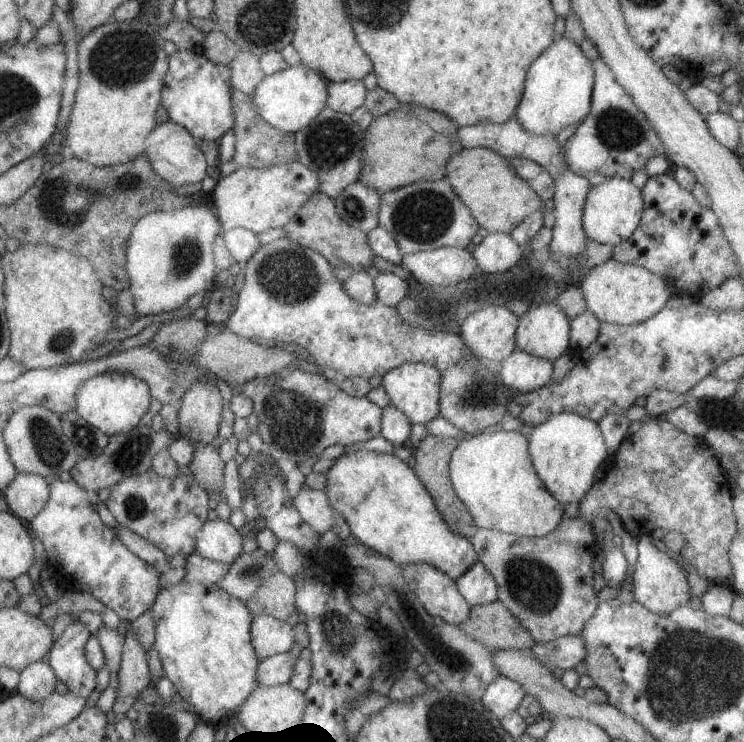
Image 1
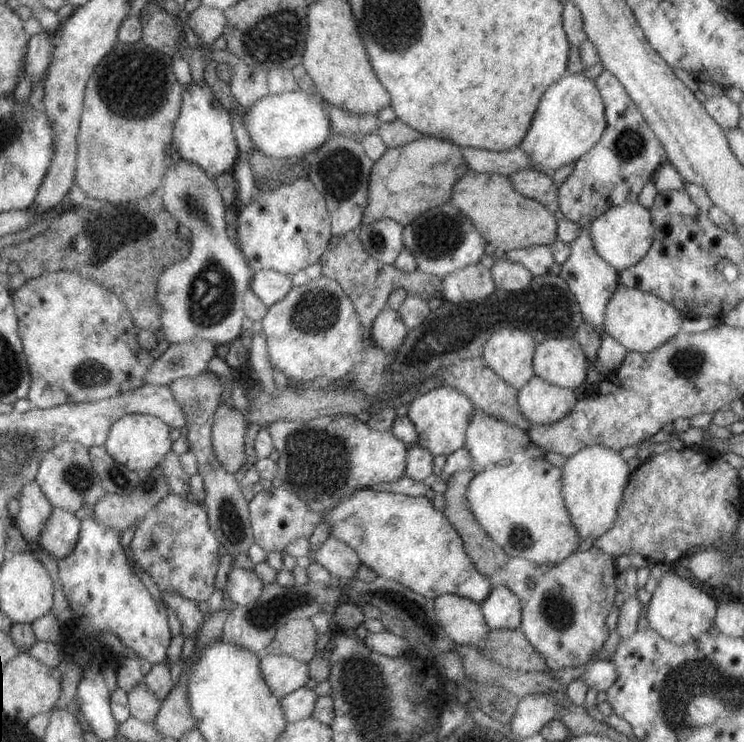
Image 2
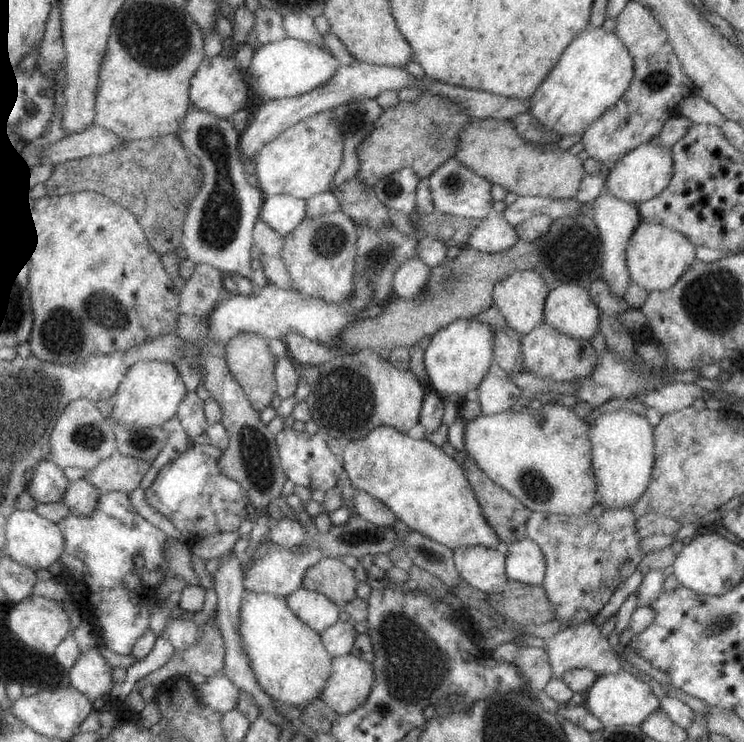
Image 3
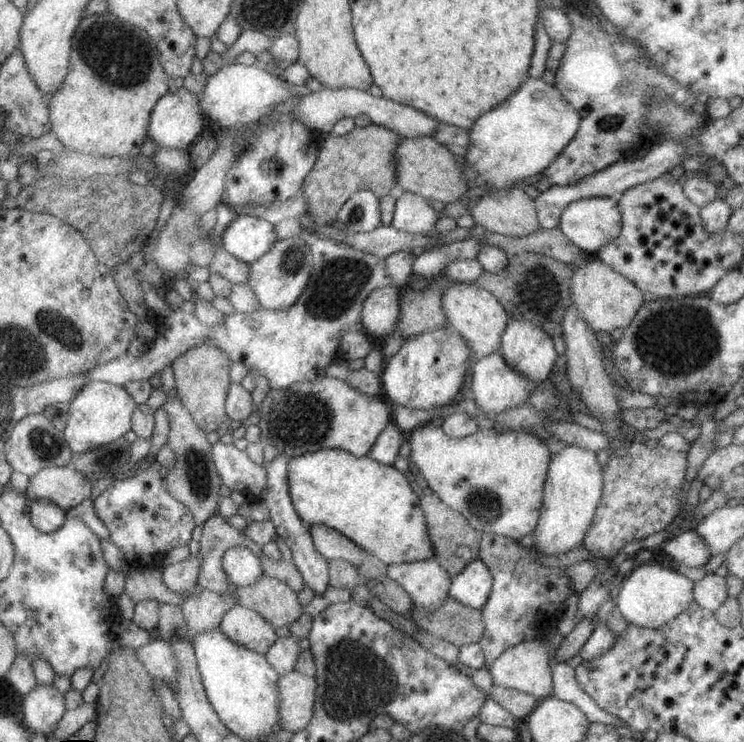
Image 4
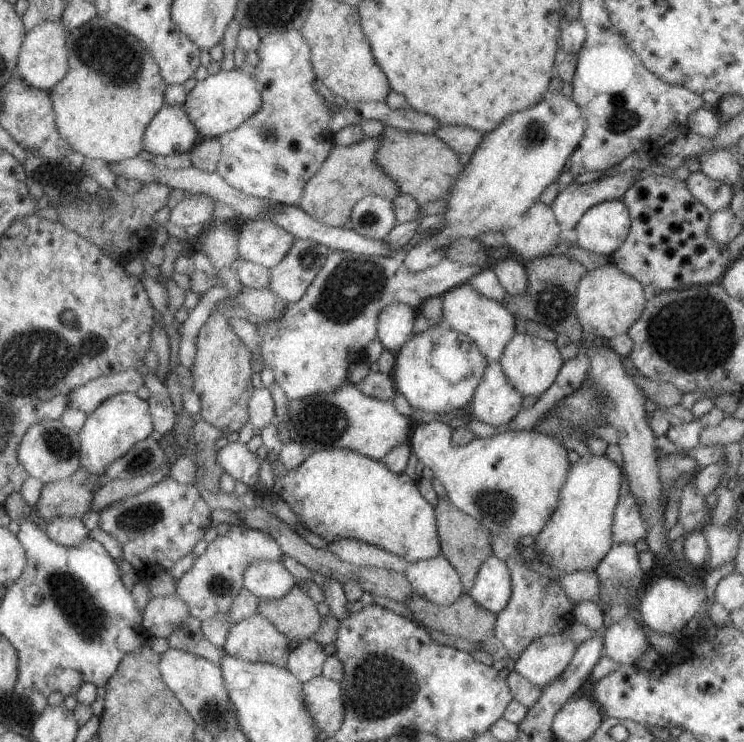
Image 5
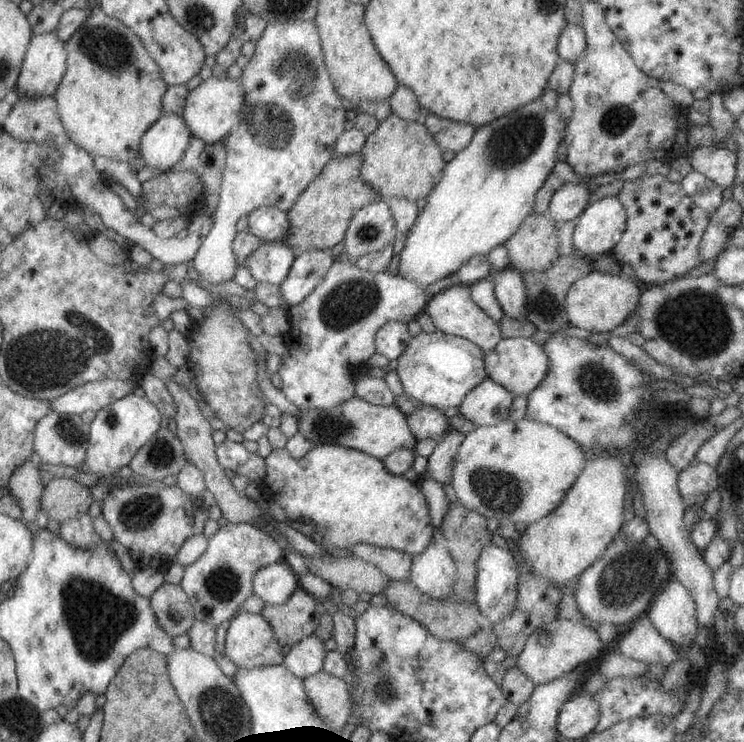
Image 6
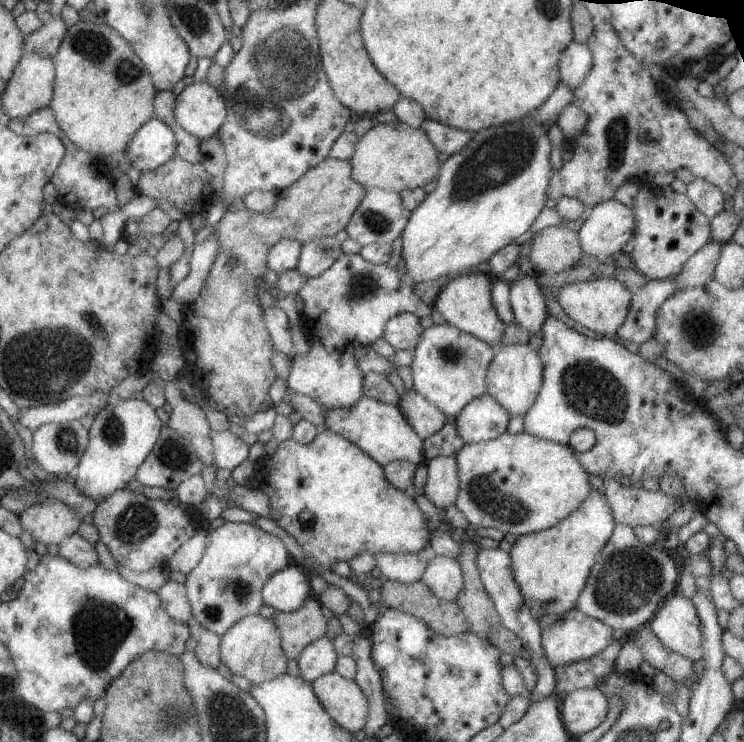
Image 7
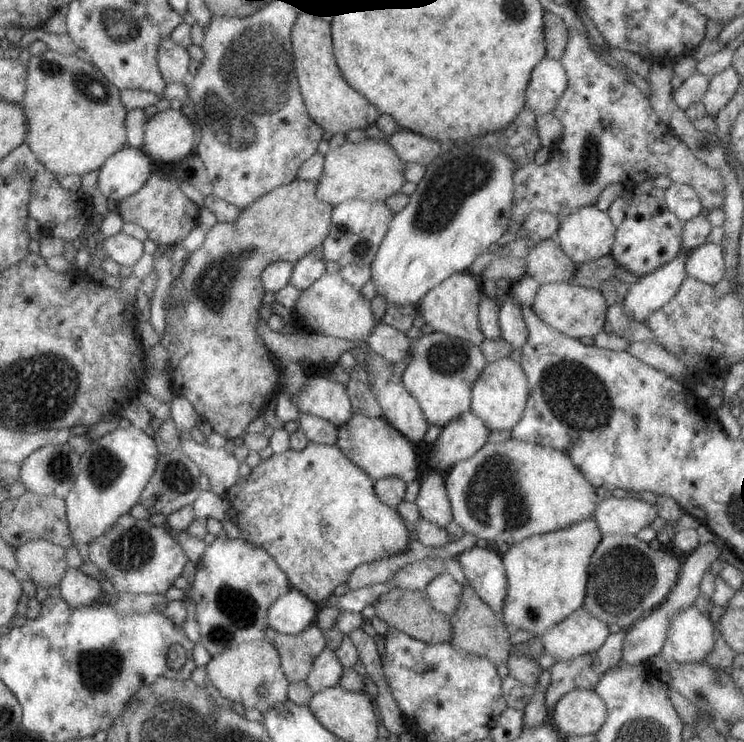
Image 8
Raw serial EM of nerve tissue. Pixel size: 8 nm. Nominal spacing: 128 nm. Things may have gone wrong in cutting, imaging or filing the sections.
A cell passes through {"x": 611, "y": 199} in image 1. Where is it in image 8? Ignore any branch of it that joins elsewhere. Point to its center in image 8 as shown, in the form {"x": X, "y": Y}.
{"x": 588, "y": 233}

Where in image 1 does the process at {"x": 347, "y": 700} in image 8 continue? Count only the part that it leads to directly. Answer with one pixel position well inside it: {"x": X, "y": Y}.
{"x": 273, "y": 713}

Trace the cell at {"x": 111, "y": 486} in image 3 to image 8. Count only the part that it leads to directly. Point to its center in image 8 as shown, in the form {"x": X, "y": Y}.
{"x": 44, "y": 564}

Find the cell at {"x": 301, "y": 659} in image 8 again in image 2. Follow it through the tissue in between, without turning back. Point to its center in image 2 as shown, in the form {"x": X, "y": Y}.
{"x": 296, "y": 639}

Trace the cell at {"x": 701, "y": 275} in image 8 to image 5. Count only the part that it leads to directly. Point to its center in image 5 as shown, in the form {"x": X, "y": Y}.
{"x": 742, "y": 275}

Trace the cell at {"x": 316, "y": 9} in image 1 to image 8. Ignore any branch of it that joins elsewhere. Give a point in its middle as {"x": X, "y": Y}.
{"x": 334, "y": 104}

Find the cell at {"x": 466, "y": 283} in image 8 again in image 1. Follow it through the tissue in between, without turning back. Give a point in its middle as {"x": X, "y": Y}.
{"x": 492, "y": 334}

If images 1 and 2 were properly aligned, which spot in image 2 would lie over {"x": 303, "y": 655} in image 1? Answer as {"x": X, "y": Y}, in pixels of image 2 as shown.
{"x": 317, "y": 691}

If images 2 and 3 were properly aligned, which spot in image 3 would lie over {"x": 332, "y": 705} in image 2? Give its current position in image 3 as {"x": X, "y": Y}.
{"x": 363, "y": 646}

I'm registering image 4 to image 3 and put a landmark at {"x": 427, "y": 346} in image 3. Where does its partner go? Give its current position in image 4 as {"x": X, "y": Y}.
{"x": 386, "y": 369}

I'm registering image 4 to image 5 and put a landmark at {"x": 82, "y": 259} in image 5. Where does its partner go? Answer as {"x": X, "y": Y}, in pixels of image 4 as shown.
{"x": 65, "y": 254}

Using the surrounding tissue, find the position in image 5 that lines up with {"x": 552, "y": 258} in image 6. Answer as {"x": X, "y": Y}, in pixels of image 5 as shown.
{"x": 561, "y": 255}

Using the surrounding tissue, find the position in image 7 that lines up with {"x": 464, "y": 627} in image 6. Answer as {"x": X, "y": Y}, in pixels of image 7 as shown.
{"x": 471, "y": 627}

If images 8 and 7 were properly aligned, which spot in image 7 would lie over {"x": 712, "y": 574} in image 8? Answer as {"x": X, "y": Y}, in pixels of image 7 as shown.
{"x": 719, "y": 575}

